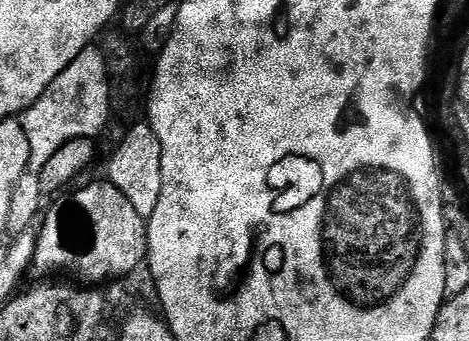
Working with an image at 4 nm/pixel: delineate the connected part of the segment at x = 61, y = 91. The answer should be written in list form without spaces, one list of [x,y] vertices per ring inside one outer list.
[[[96,47],[82,50],[69,68],[54,78],[53,84],[25,110],[21,116],[22,127],[29,141],[30,173],[38,173],[45,163],[69,139],[100,137],[113,110],[108,91],[108,78],[105,63]]]

